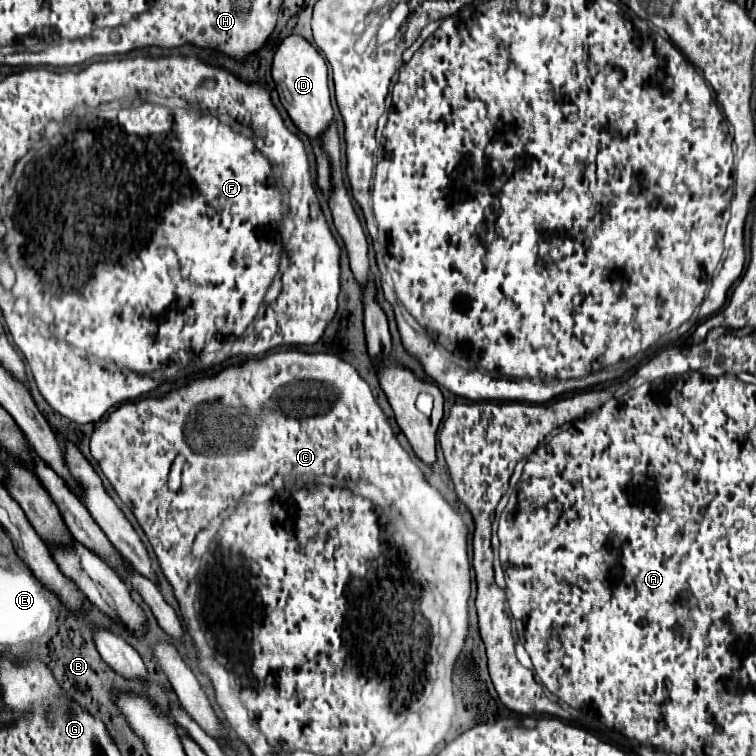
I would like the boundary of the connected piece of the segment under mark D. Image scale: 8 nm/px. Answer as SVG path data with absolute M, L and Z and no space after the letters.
M291 34L279 44L279 48L273 56L273 80L277 84L279 100L285 106L287 114L291 116L295 126L301 132L305 132L313 142L313 152L317 156L317 182L327 196L327 192L329 192L329 158L325 158L325 152L315 142L317 136L321 134L321 130L333 118L333 110L331 110L331 102L329 102L329 88L327 88L325 60L317 52L317 48L311 46L303 36Z

